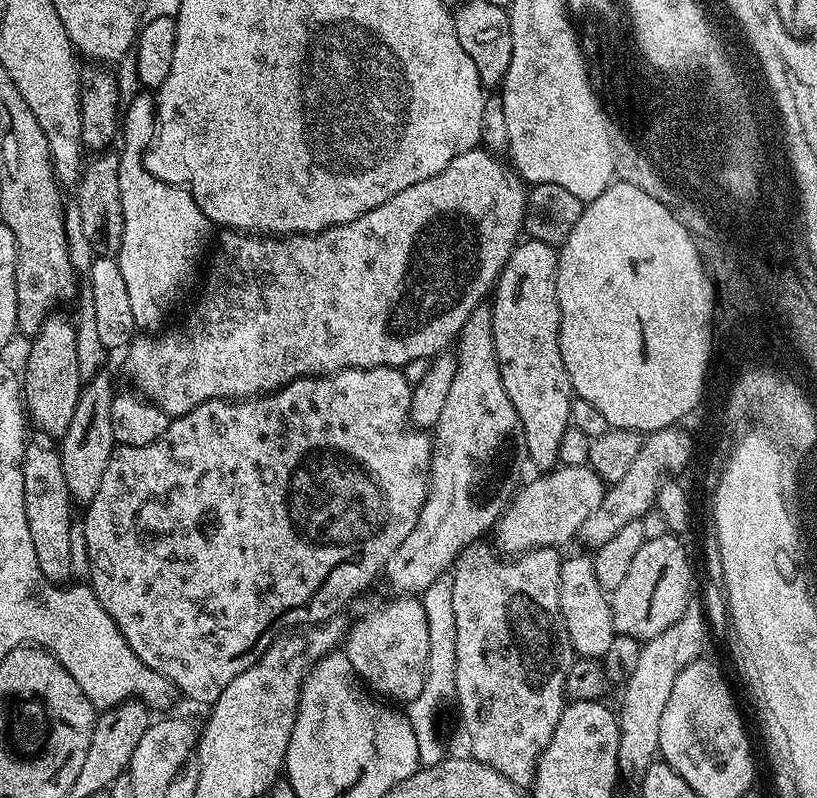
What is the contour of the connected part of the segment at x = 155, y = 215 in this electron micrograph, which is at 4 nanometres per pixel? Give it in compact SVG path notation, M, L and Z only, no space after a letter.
M151 95L136 96L129 102L128 108L122 112L122 140L124 149L119 149L120 165L118 166L118 194L122 194L122 244L114 259L122 270L122 278L126 281L126 295L130 297L130 311L134 313L137 329L152 330L163 318L160 308L168 308L180 296L180 291L192 280L200 259L204 256L204 247L212 236L214 225L211 220L198 210L198 202L184 188L177 184L167 184L154 174L150 174L144 165L144 153L148 151L157 134L156 101Z

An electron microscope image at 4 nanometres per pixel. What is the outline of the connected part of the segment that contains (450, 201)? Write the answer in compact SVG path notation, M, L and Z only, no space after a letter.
M477 146L470 149L466 154L458 154L458 158L454 158L454 162L450 162L450 166L446 166L446 170L442 170L438 174L434 174L434 178L426 178L426 182L414 182L414 186L406 186L406 190L402 190L398 194L394 194L394 198L390 198L386 202L382 202L382 206L378 206L374 210L370 210L366 214L362 214L358 218L354 218L354 222L346 222L345 224L335 224L332 228L327 228L321 232L309 232L307 234L297 234L295 236L282 236L279 238L261 238L256 234L246 232L234 232L224 230L219 233L220 249L212 256L212 269L208 272L208 285L204 288L204 297L196 304L196 309L185 318L184 324L180 324L177 328L172 328L156 345L152 348L151 335L140 334L133 339L132 343L126 349L128 357L124 360L124 368L128 371L128 376L132 379L131 387L140 395L145 396L147 400L151 400L153 404L163 410L170 418L175 418L186 414L190 410L194 410L194 406L202 406L202 402L210 402L211 400L247 400L254 396L262 396L269 392L275 392L277 388L283 388L292 380L302 380L306 376L323 376L334 372L341 372L347 368L398 368L403 369L404 365L414 362L415 360L428 360L429 358L445 351L460 335L462 326L466 322L466 318L470 318L470 314L475 308L479 307L485 298L493 291L496 279L500 277L500 271L506 266L506 262L510 258L512 249L516 247L522 236L524 227L524 207L528 201L526 195L526 184L524 180L516 174L515 171L507 163L506 165L500 161L499 155L493 154L483 147Z

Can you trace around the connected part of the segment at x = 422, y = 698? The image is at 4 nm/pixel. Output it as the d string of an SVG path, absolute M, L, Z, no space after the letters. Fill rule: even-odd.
M439 576L422 594L426 610L426 626L430 626L430 654L426 682L422 682L422 694L406 705L406 715L418 738L418 758L423 766L434 766L446 758L444 744L436 733L436 711L456 694L456 627L454 626L454 590L452 577Z

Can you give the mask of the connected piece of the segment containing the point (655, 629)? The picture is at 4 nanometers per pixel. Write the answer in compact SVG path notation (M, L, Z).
M667 534L662 538L645 540L642 550L634 554L626 578L618 590L610 594L612 617L617 633L638 641L653 640L662 630L674 626L690 607L692 596L692 564L688 552L680 545L681 537Z

